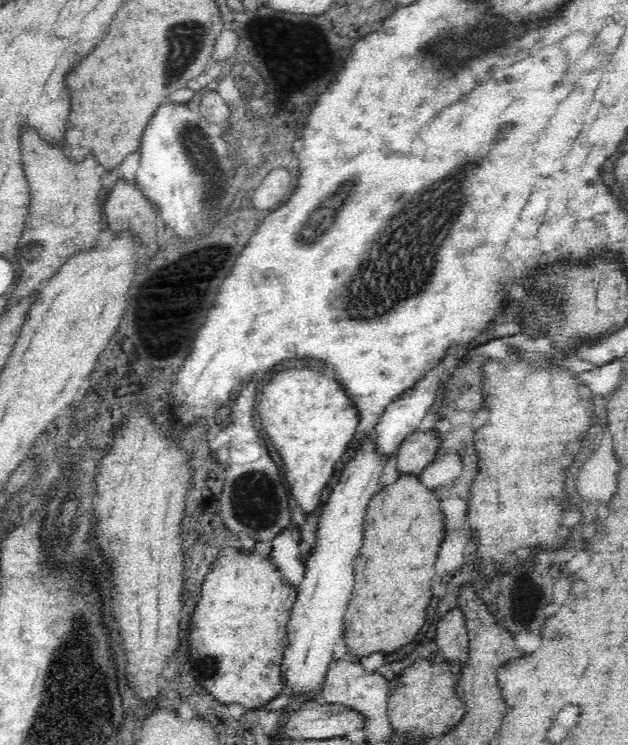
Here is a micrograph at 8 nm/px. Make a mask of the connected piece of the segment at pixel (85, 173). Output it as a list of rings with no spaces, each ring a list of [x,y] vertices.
[[[34,132],[22,136],[22,162],[30,183],[29,215],[17,244],[17,261],[22,267],[14,297],[39,288],[76,250],[96,243],[103,222],[103,202],[98,199],[103,172],[94,159],[72,164],[62,152],[50,152]]]

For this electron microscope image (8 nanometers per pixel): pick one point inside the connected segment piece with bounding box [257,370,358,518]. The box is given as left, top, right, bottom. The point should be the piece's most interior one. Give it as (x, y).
(308, 420)

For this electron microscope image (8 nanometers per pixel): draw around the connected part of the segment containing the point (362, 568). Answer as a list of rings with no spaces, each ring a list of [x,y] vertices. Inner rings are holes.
[[[417,428],[408,434],[398,446],[398,479],[382,487],[369,504],[364,546],[354,556],[355,583],[346,605],[342,630],[346,648],[360,658],[376,650],[392,652],[408,644],[425,622],[424,614],[430,602],[428,588],[438,560],[444,518],[441,502],[421,481],[420,474],[436,456],[439,446],[435,429],[420,431]]]

